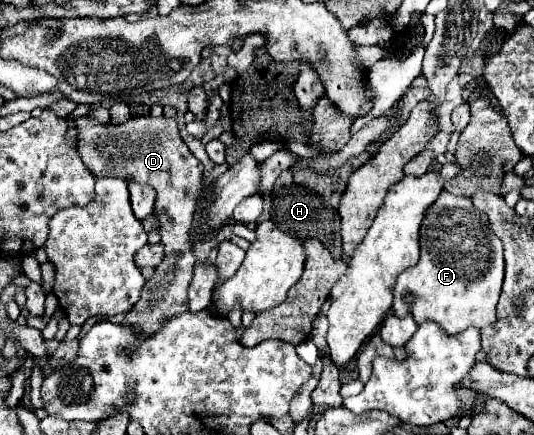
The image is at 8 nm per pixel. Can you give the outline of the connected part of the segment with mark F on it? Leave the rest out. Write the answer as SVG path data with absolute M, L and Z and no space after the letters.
M443 191L427 211L427 223L421 225L419 263L397 277L393 313L397 317L411 313L417 323L433 321L447 335L457 335L469 327L483 329L497 321L495 307L503 273L503 245L491 231L487 215L477 209L475 217L471 197L457 197Z

